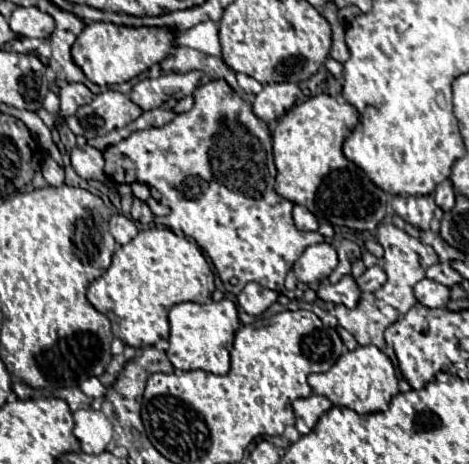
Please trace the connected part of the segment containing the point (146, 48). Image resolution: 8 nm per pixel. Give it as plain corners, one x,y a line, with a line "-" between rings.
88,23
72,47
72,57
92,83
106,87
130,81
148,71
154,63
166,59
174,47
174,39
176,33
168,31
168,27
124,27
114,23

